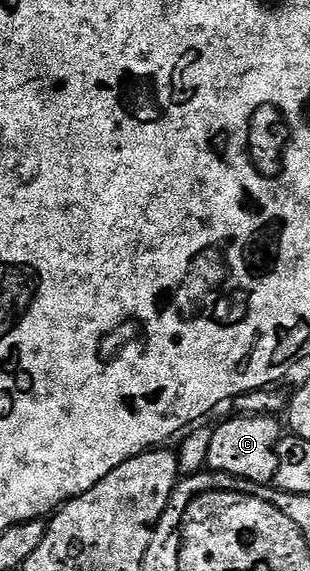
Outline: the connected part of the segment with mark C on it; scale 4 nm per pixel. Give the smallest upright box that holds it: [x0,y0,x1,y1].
[206,414,283,486]

